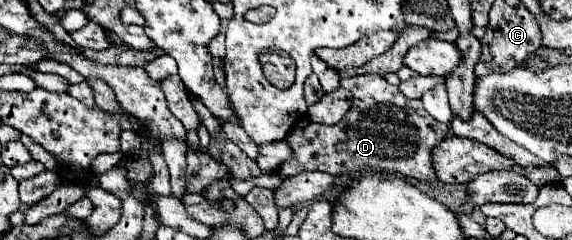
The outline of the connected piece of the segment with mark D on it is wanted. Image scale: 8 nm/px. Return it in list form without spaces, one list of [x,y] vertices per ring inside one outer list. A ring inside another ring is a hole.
[[[344,77],[340,79],[340,85],[354,93],[350,111],[336,125],[308,123],[304,129],[292,129],[286,143],[292,147],[294,155],[276,169],[276,175],[292,177],[302,171],[322,171],[330,175],[382,171],[438,183],[430,157],[432,149],[448,135],[448,125],[428,117],[420,99],[406,99],[400,89],[390,85],[384,77]]]

